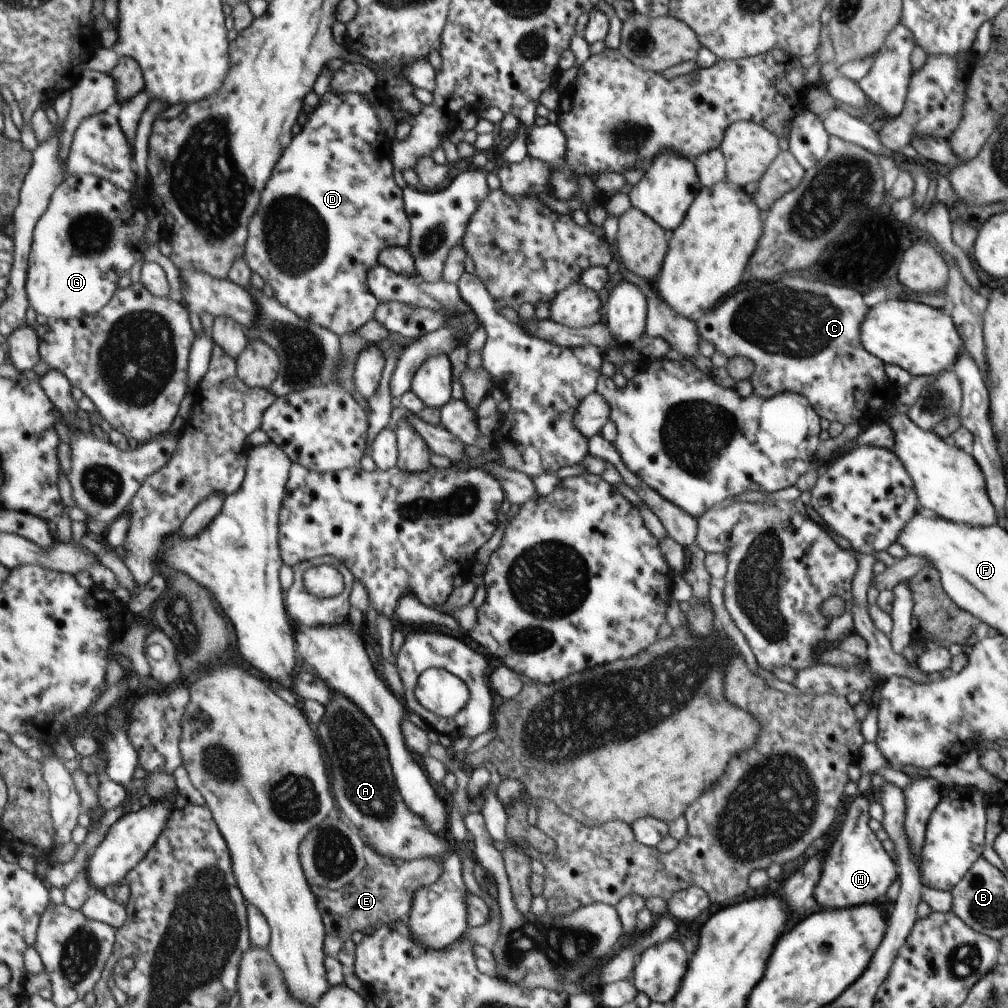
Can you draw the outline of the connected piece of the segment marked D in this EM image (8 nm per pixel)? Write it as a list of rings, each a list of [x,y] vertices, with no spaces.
[[[331,88],[323,94],[321,104],[316,111],[305,116],[307,122],[301,124],[301,132],[295,135],[289,147],[285,149],[283,156],[274,168],[271,178],[267,181],[261,207],[254,214],[250,222],[250,235],[245,244],[243,259],[249,264],[251,272],[259,276],[264,283],[270,285],[273,296],[289,310],[292,310],[298,317],[325,327],[339,336],[343,334],[356,333],[360,326],[374,318],[375,307],[379,300],[370,292],[366,283],[366,276],[371,267],[377,263],[378,252],[382,248],[396,246],[405,247],[407,232],[410,232],[410,222],[407,222],[407,214],[403,212],[401,202],[401,190],[391,178],[391,162],[389,152],[392,152],[391,140],[379,129],[379,124],[373,110],[367,101],[362,99],[359,93],[334,93]]]

